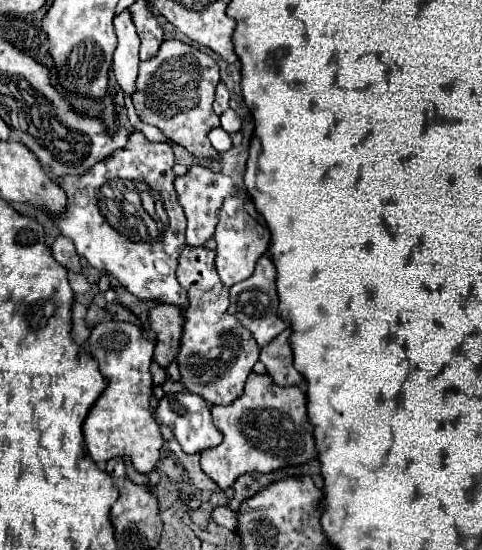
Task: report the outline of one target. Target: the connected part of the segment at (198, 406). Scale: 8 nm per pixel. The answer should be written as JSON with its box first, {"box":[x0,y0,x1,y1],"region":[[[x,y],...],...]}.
{"box":[157,392,221,454],"region":[[[173,392],[173,394],[165,394],[159,404],[157,404],[157,420],[165,426],[169,426],[177,438],[177,442],[181,444],[181,448],[187,454],[195,454],[195,452],[203,452],[207,448],[213,448],[221,442],[221,432],[213,426],[211,422],[211,410],[209,404],[205,404],[205,400],[201,400],[201,396],[191,394],[191,392]]]}

